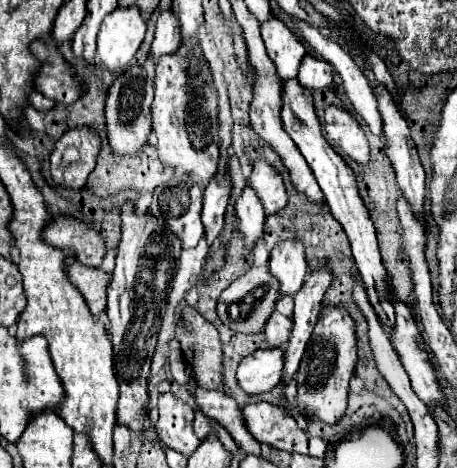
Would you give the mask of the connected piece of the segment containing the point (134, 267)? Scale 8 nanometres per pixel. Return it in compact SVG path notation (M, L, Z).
M132 205L122 207L122 241L118 245L116 269L108 287L106 333L114 345L114 371L120 385L118 423L130 431L144 433L148 409L148 373L156 351L158 333L168 307L168 295L178 271L180 239L148 213L136 215Z

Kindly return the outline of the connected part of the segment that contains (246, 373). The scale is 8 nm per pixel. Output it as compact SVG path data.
M258 349L256 353L240 361L236 379L248 395L266 393L280 383L282 365L284 365L282 349Z

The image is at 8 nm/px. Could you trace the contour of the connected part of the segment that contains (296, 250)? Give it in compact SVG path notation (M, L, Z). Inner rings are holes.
M282 241L270 253L270 273L280 283L280 297L294 297L300 291L308 265L304 259L304 247L300 241Z

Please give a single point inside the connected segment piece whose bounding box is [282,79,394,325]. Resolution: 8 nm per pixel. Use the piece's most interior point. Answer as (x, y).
(335, 178)

